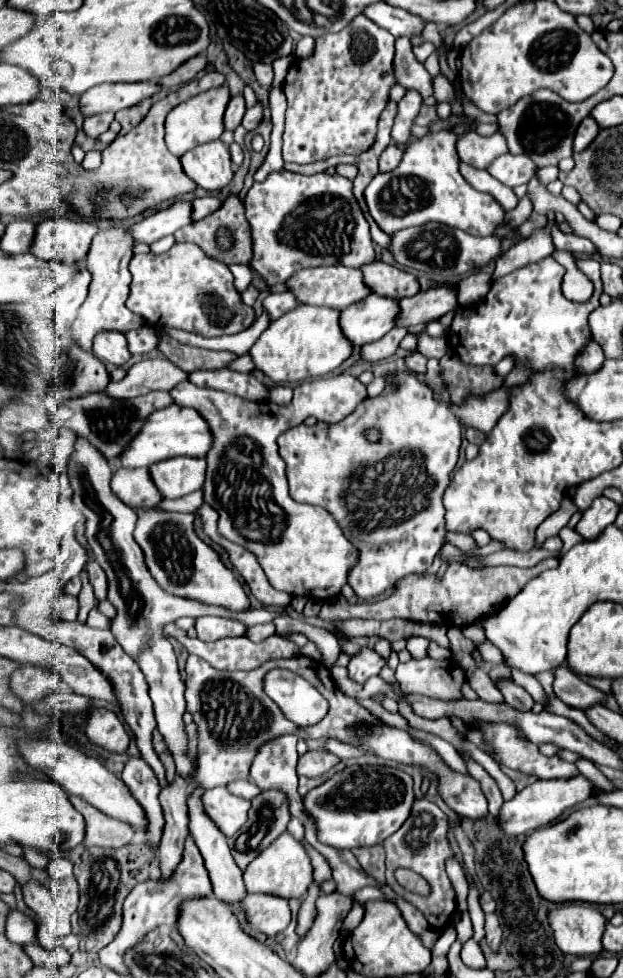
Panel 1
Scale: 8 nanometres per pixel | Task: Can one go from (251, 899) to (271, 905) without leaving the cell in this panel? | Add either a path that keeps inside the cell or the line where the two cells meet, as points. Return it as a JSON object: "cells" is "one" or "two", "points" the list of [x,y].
{"cells":"one","points":[[261,900]]}

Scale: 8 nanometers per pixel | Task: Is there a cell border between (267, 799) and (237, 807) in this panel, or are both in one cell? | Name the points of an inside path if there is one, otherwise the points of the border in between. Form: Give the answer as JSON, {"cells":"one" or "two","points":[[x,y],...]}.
{"cells":"two","points":[[227,838],[234,836],[246,823],[247,815],[251,808],[251,800]]}

